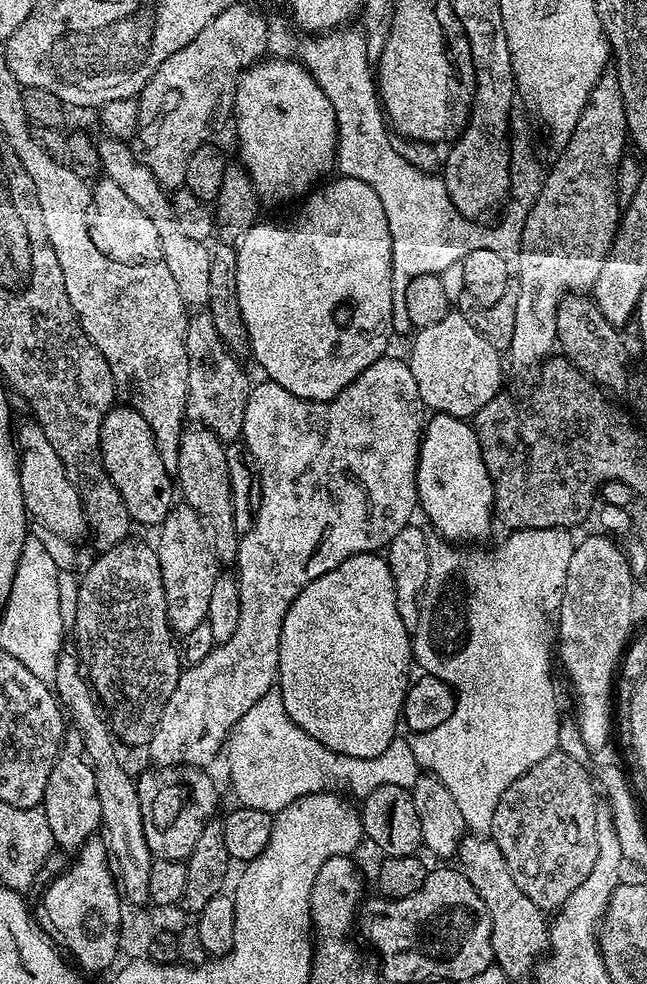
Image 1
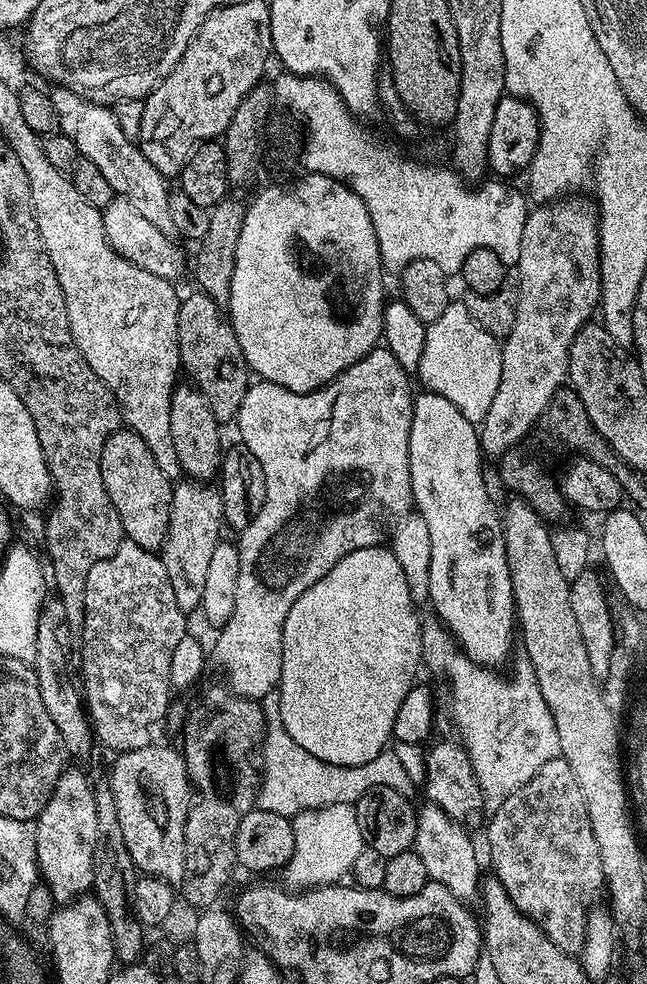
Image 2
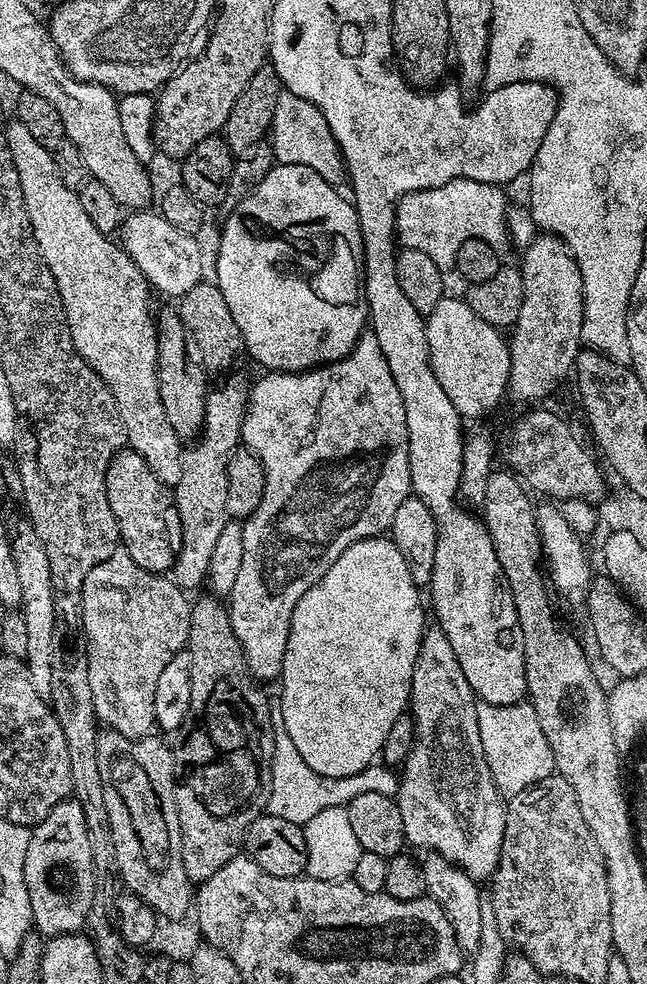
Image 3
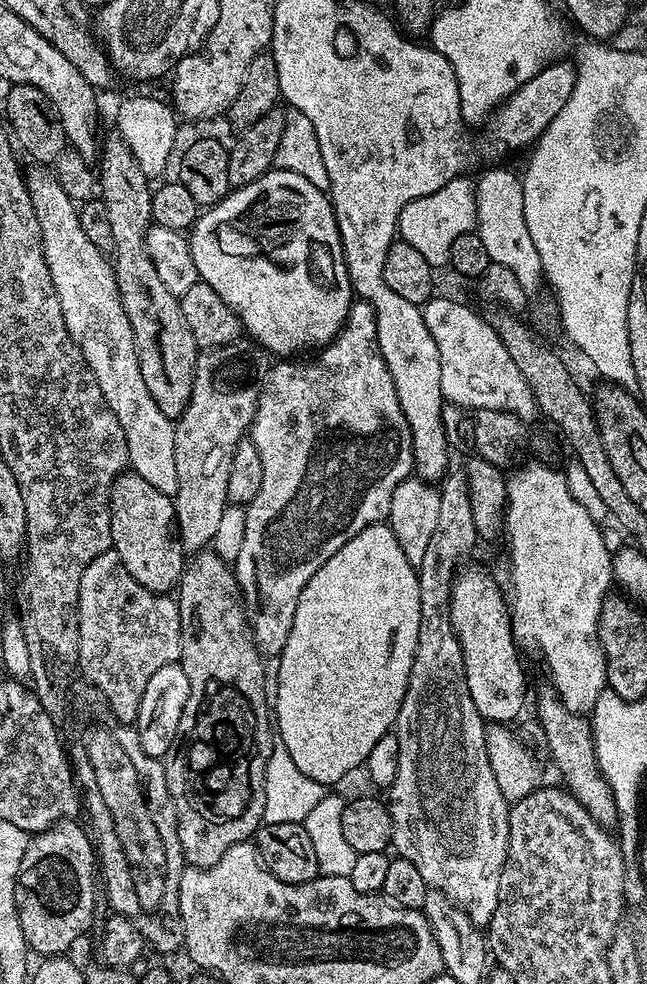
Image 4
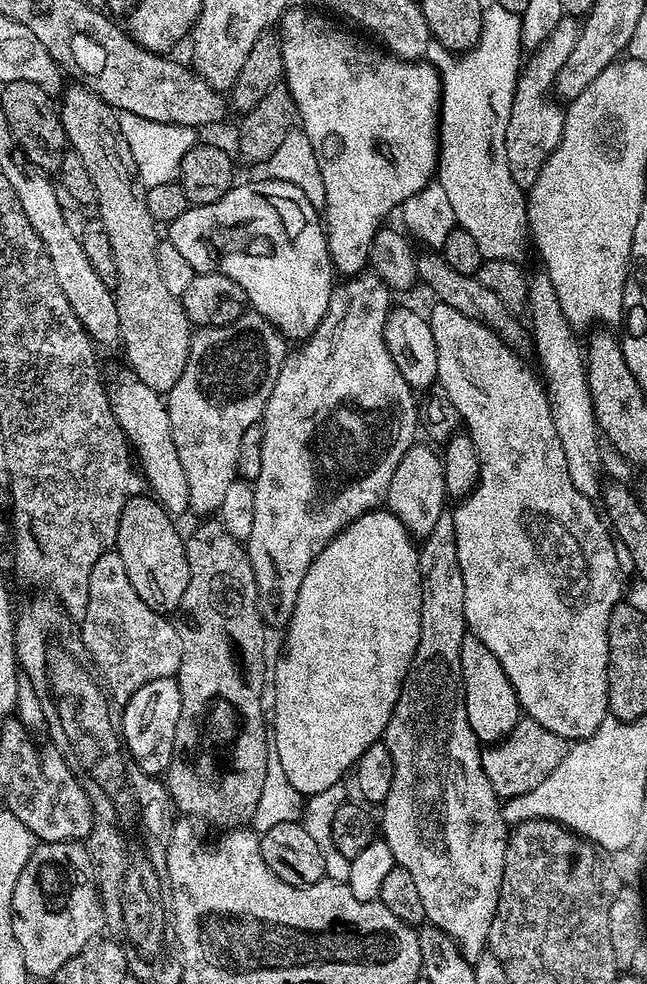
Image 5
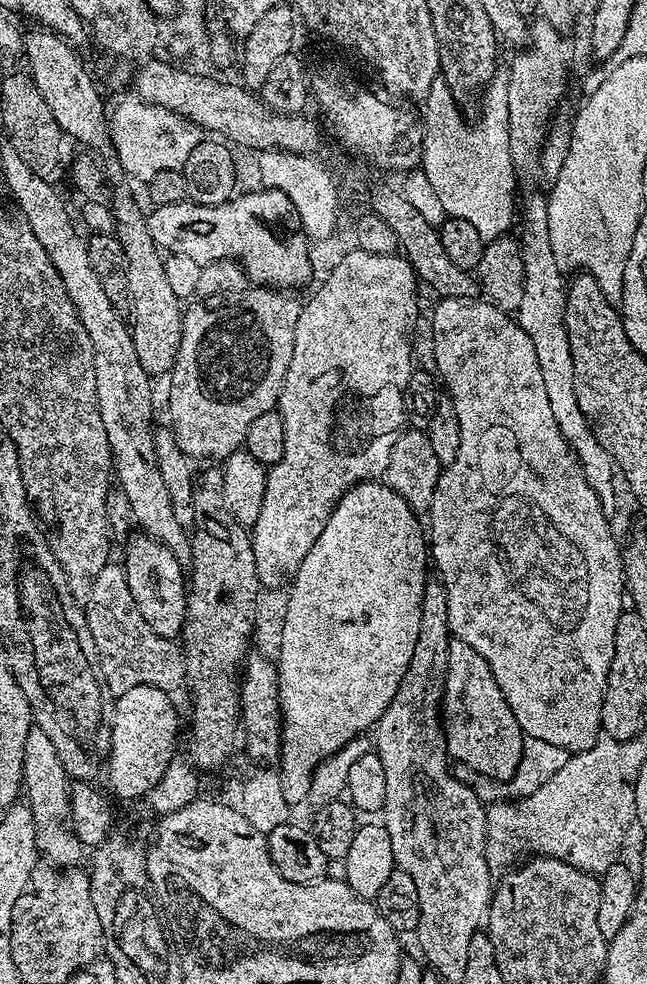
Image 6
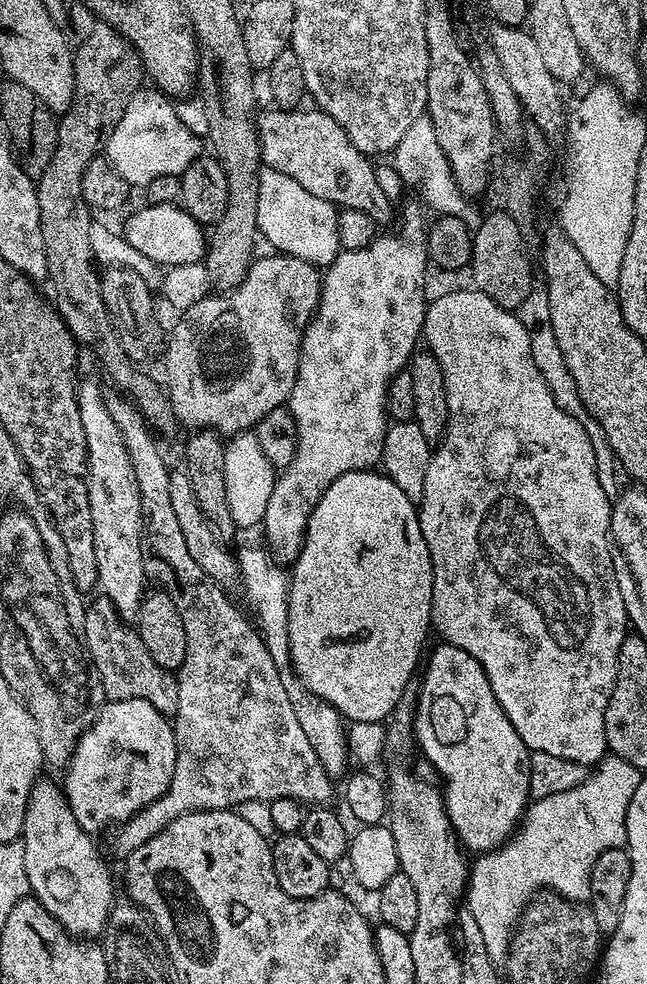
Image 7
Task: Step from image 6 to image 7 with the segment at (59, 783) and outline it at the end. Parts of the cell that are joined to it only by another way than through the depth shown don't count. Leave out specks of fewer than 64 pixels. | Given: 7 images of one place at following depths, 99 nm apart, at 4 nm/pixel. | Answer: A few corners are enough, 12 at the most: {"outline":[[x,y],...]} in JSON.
{"outline":[[38,780],[20,839],[28,887],[69,935],[94,938],[110,872],[63,789]]}

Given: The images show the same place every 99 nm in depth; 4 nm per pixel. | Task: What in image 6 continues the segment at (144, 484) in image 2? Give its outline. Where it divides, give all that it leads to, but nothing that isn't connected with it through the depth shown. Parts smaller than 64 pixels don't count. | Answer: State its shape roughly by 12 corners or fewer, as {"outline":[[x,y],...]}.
{"outline":[[143,534],[124,548],[130,594],[150,630],[184,630],[186,576]]}

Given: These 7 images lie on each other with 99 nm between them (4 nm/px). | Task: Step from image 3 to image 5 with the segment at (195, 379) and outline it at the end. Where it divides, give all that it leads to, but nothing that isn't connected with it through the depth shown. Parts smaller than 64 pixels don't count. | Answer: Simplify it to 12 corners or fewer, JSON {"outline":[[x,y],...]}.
{"outline":[[89,88],[59,105],[110,234],[122,349],[167,394],[194,328],[166,290],[158,222],[119,115]]}

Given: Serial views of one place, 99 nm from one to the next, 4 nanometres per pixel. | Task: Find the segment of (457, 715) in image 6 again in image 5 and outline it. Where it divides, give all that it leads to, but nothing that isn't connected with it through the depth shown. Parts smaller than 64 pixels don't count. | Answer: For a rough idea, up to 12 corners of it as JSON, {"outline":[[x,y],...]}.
{"outline":[[479,642],[460,656],[477,739],[504,740],[522,717],[510,678]]}

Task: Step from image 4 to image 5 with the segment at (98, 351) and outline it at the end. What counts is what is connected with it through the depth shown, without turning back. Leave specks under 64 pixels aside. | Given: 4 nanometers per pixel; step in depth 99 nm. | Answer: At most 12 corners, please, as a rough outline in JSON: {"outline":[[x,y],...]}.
{"outline":[[138,379],[111,389],[112,413],[173,517],[189,511],[165,397]]}

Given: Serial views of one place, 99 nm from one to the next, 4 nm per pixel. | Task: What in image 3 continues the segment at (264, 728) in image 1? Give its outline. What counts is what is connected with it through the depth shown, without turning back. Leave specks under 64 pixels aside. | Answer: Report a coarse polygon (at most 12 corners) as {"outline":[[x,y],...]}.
{"outline":[[286,733],[272,742],[266,812],[302,826],[358,794],[395,797],[380,762],[346,778],[314,774]]}

